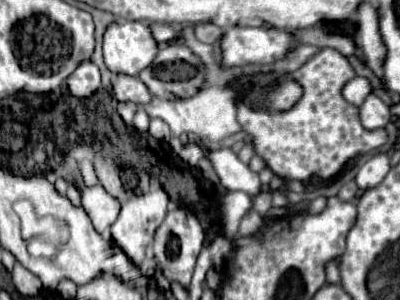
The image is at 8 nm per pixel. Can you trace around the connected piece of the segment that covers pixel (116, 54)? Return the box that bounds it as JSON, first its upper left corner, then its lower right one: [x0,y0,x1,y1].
[103,21,157,75]

